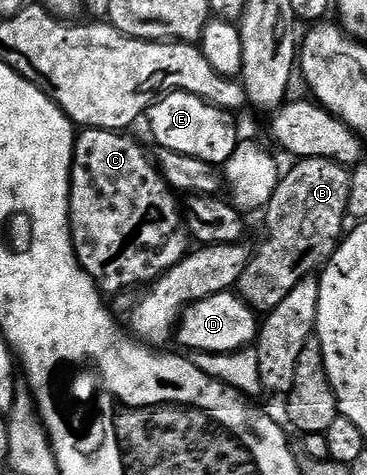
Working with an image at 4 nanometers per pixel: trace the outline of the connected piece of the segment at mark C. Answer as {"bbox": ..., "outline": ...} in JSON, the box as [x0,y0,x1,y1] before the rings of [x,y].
{"bbox":[69,129,191,293],"outline":[[[85,129],[77,135],[77,144],[73,147],[69,224],[81,268],[105,293],[125,291],[140,283],[152,284],[179,265],[191,250],[191,236],[183,229],[183,203],[178,192],[162,177],[154,156],[149,156],[129,133]]]}

